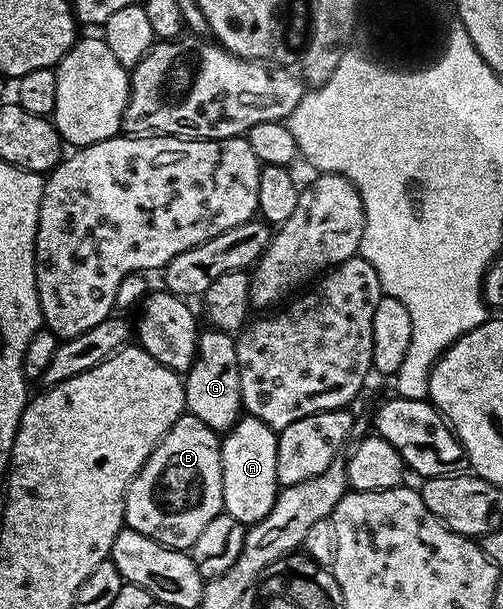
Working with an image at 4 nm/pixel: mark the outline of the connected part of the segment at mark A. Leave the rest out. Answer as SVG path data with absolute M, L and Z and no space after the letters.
M245 415L220 438L221 474L223 475L224 512L248 527L262 521L275 503L277 483L277 433L267 423Z

